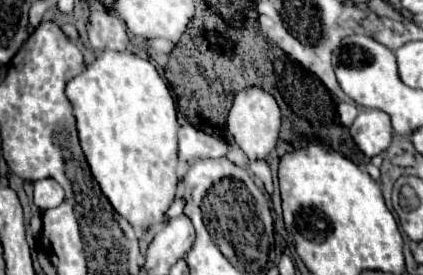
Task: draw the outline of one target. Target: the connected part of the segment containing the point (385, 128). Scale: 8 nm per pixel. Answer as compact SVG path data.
M363 110L349 130L359 150L369 158L385 152L393 140L391 118L381 110Z

